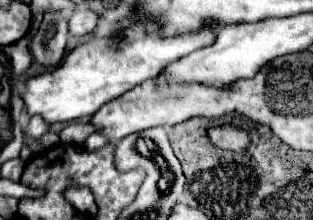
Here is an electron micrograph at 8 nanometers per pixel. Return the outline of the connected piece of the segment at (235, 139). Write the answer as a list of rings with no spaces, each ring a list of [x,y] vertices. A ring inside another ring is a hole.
[[[232,124],[210,126],[206,132],[210,134],[210,142],[214,142],[214,146],[222,150],[244,154],[250,146],[250,134],[246,128],[240,128],[240,126],[232,126]]]

